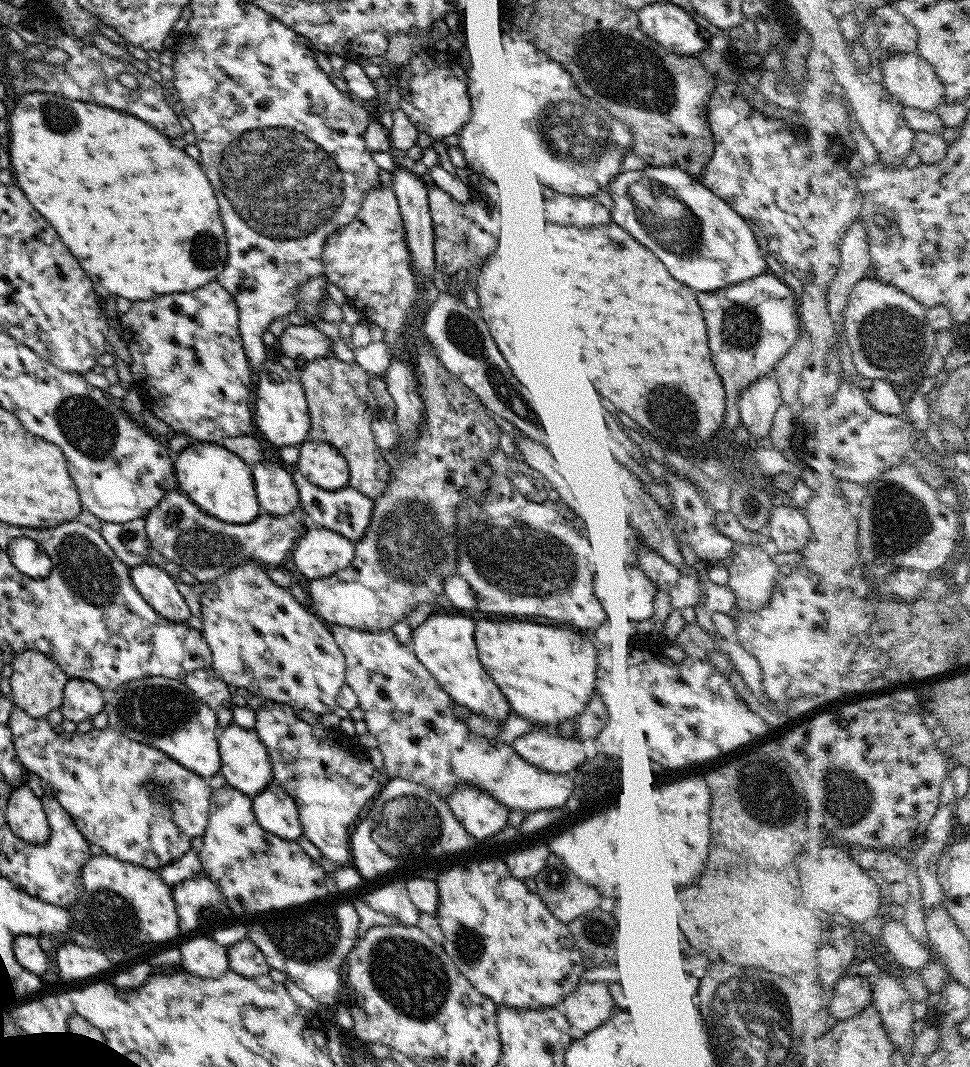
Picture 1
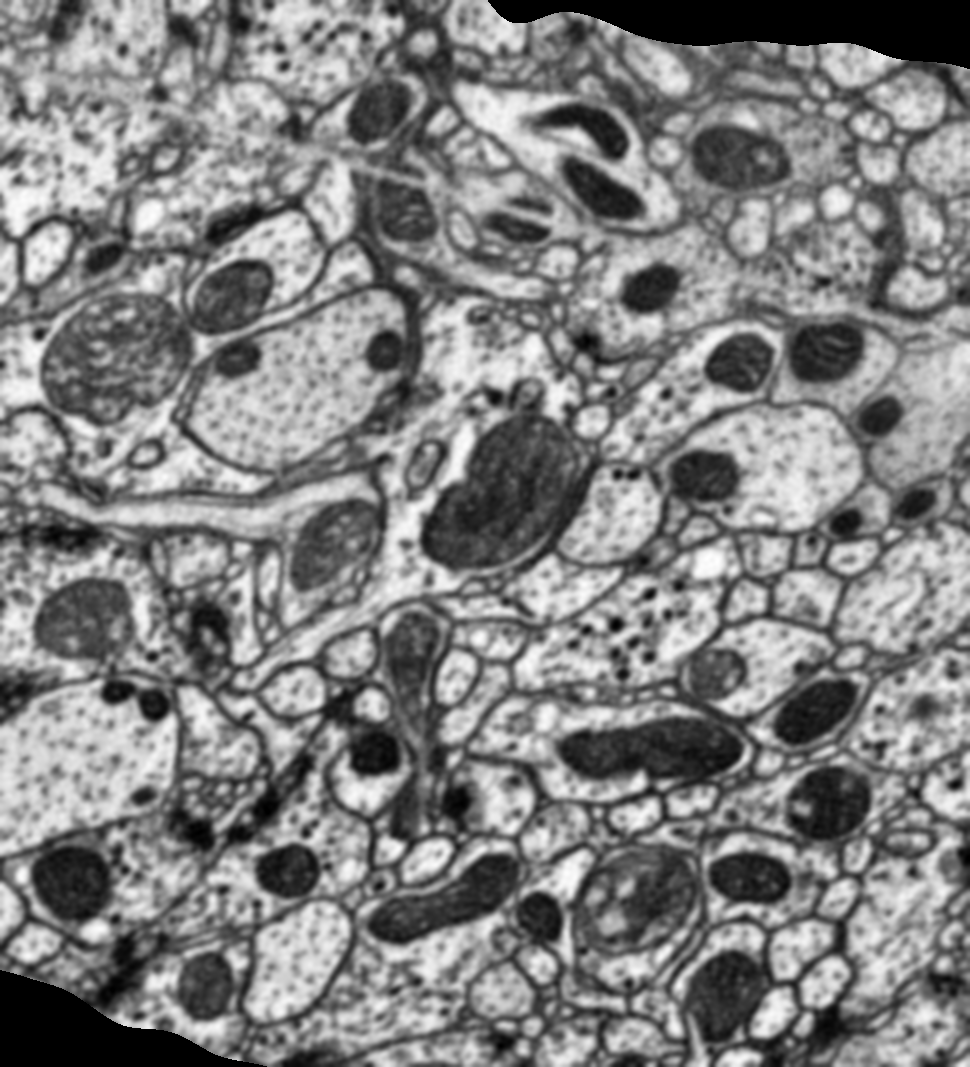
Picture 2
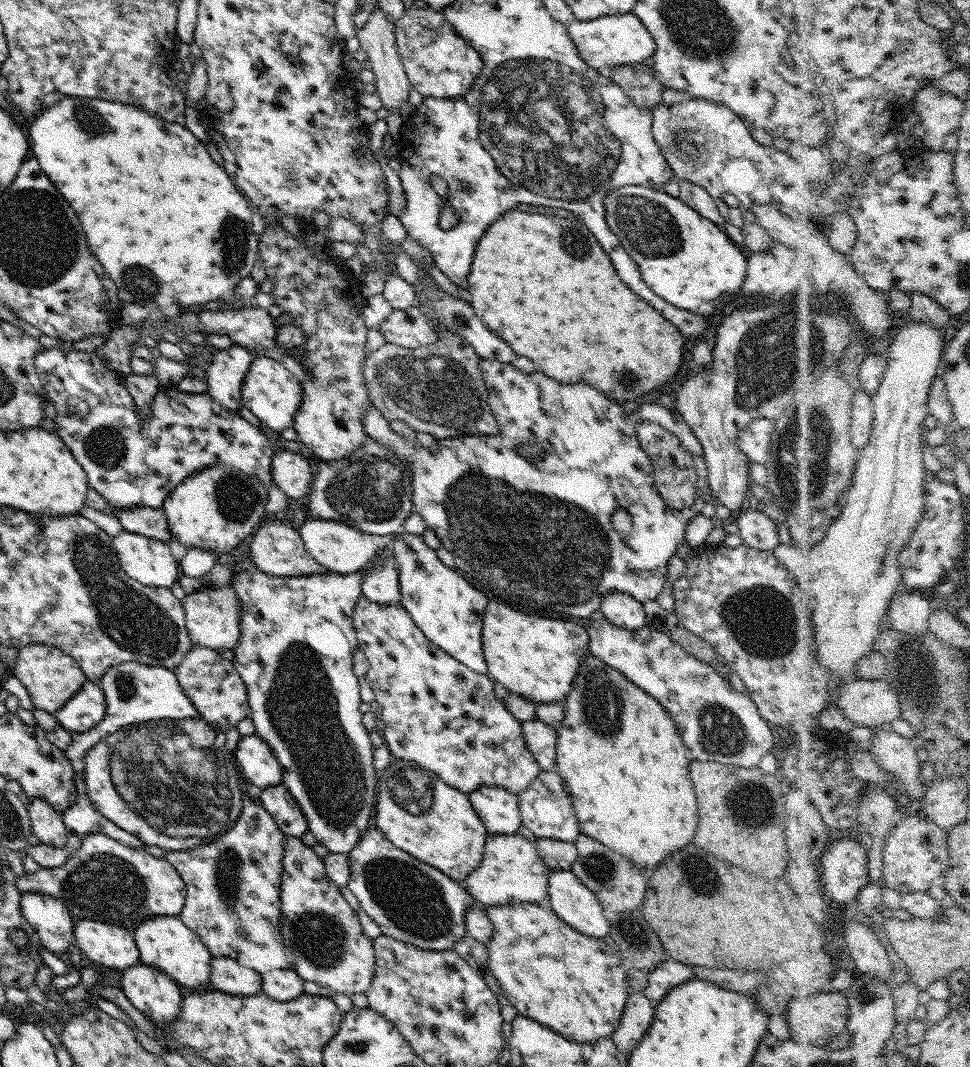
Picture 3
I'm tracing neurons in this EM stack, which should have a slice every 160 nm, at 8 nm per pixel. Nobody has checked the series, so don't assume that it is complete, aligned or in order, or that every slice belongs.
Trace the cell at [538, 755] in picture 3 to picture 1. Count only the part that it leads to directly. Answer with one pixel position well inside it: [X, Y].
[557, 755]

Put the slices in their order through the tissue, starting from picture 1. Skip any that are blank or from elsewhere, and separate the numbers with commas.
1, 2, 3

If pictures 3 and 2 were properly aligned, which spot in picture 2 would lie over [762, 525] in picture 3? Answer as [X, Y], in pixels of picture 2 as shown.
[554, 265]

